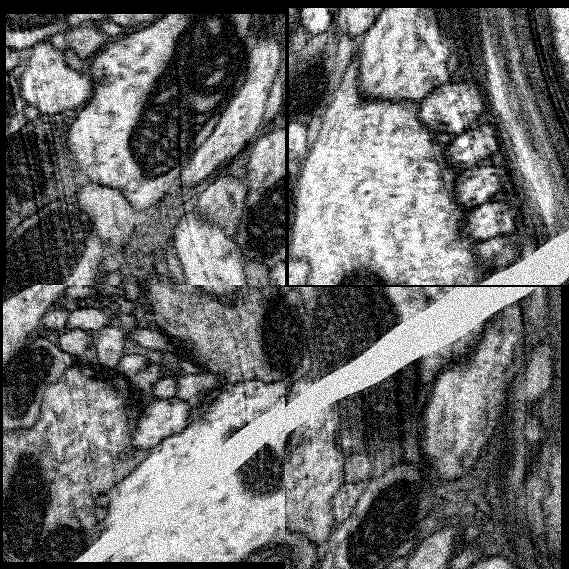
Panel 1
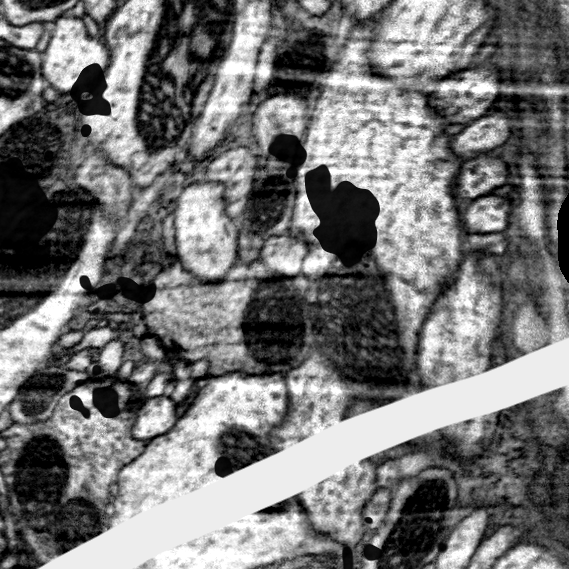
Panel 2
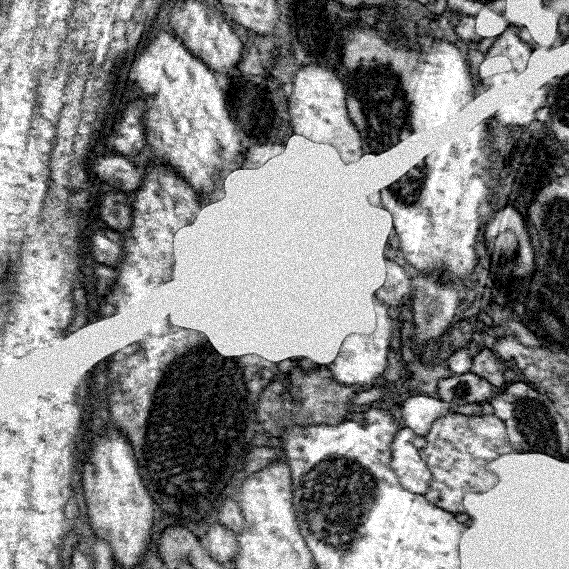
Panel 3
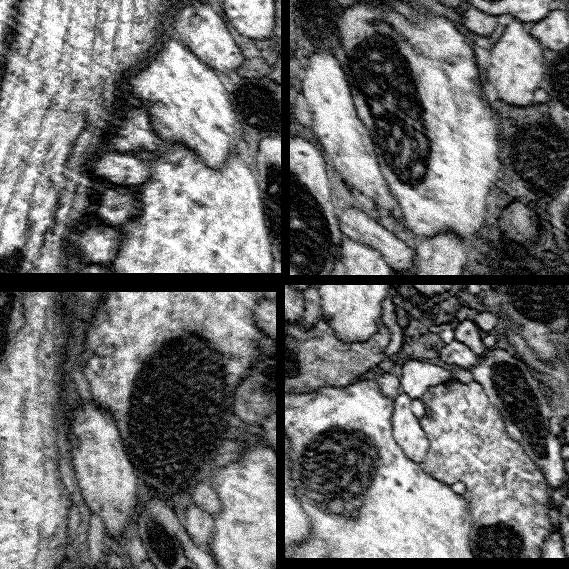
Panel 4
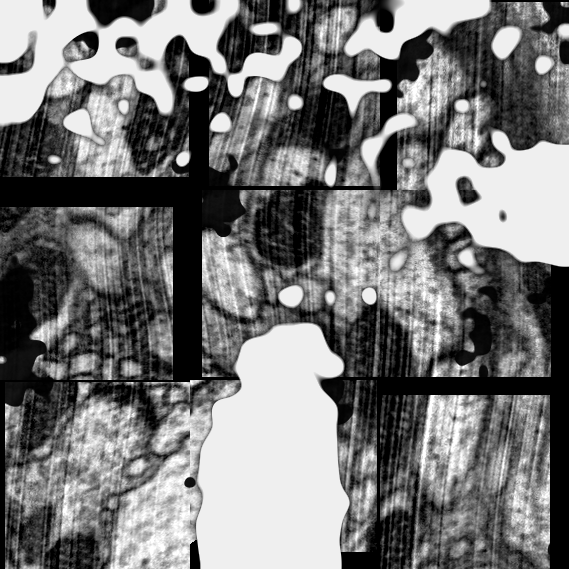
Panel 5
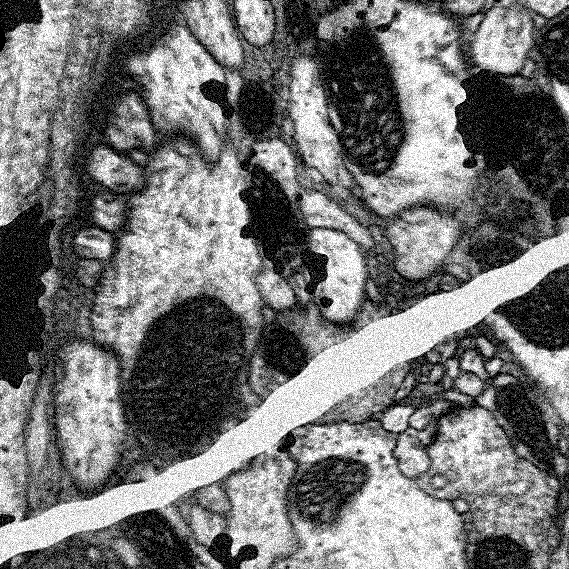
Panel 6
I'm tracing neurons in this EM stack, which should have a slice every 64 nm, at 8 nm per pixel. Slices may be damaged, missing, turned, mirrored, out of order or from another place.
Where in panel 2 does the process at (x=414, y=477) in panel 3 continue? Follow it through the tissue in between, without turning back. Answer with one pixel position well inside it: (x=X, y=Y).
(x=157, y=416)

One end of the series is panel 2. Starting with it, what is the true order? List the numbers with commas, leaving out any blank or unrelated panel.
2, 1, 5, 6, 4, 3

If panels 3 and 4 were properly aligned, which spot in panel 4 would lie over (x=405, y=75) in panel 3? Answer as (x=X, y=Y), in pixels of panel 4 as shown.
(x=410, y=69)

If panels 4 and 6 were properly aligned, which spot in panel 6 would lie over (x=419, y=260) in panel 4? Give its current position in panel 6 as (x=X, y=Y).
(x=392, y=251)

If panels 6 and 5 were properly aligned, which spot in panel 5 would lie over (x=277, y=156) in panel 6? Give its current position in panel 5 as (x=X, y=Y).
(x=286, y=169)

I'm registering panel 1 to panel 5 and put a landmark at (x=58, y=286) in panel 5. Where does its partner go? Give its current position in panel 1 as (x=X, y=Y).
(x=69, y=259)

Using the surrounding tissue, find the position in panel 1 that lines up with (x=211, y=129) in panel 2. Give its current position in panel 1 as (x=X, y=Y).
(x=210, y=157)

